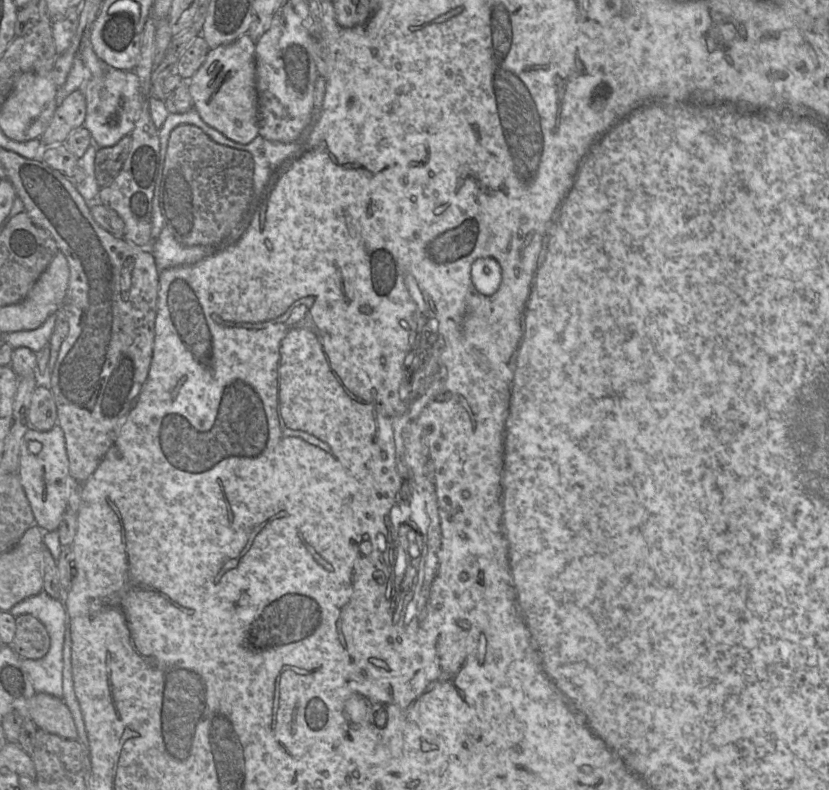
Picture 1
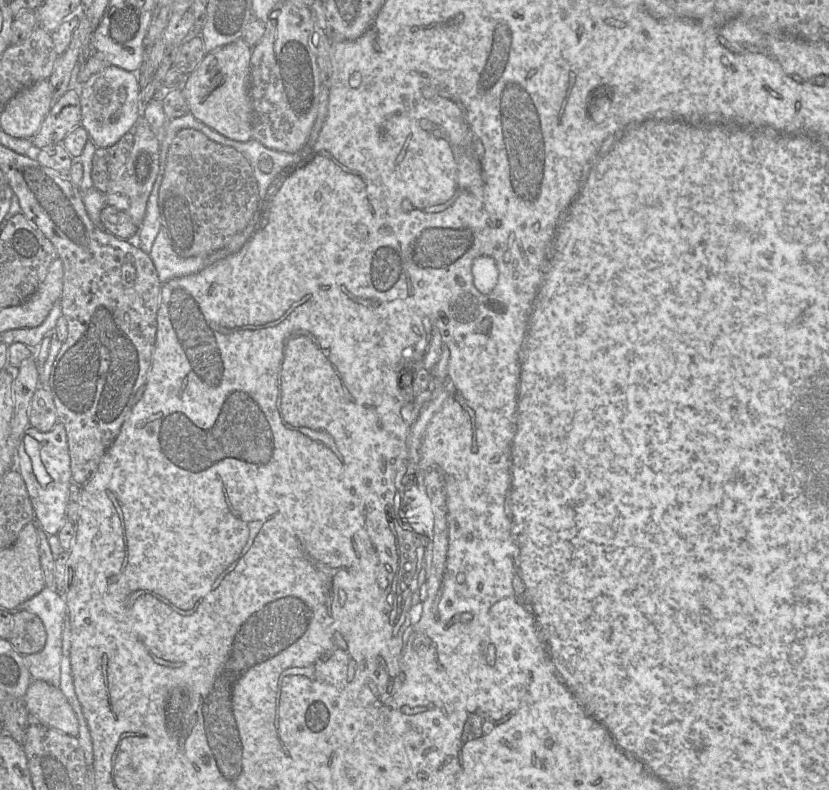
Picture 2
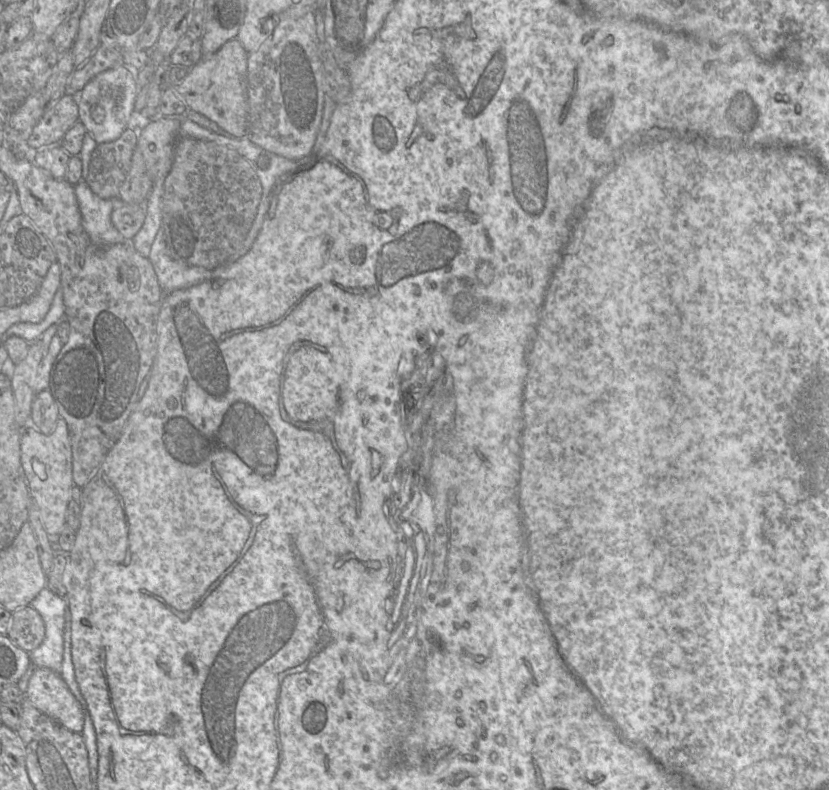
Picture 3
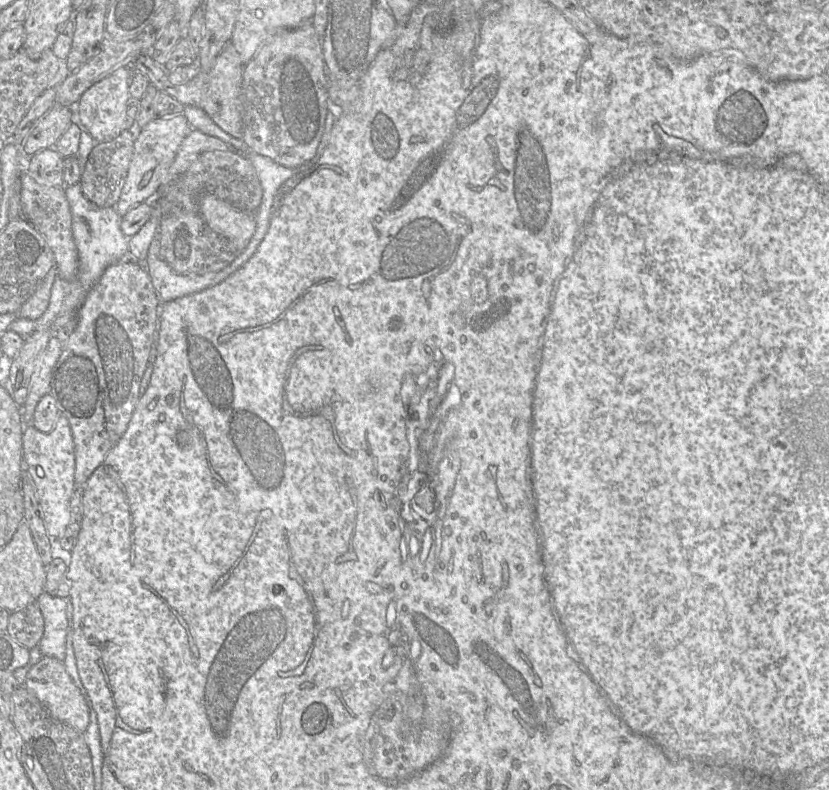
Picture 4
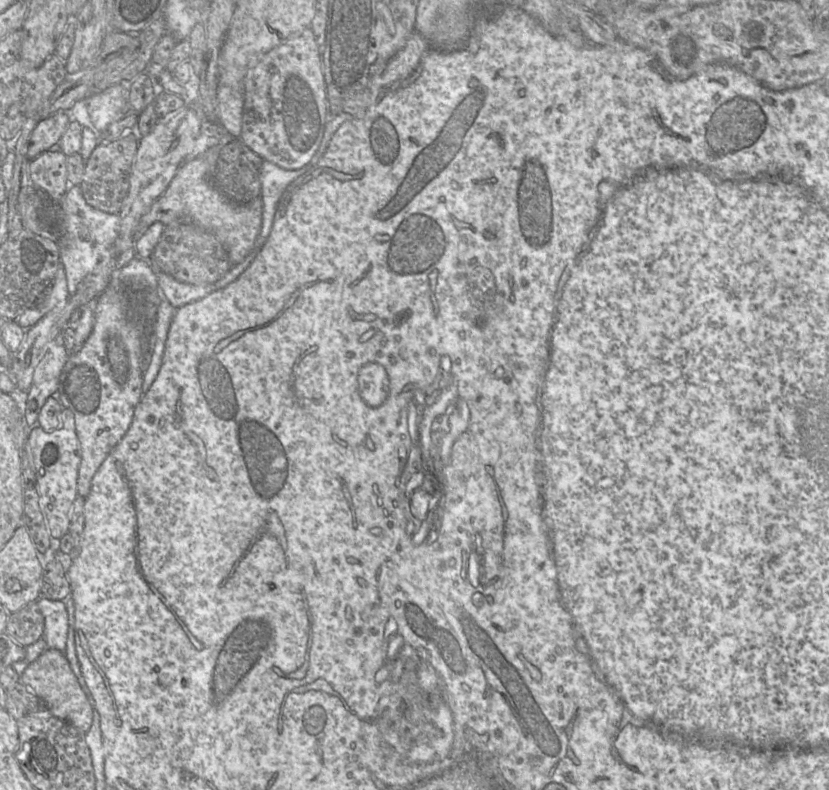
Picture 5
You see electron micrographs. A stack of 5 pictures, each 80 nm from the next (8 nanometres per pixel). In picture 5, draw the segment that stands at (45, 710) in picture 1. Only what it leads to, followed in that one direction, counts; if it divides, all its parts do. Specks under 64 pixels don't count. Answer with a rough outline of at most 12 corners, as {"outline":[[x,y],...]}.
{"outline":[[47,648],[19,682],[84,733],[92,706],[63,652]]}

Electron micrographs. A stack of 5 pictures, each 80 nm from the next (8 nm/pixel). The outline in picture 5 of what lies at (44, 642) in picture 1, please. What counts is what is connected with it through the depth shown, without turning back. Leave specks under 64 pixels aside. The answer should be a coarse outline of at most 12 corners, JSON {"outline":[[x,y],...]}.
{"outline":[[31,602],[8,615],[5,633],[24,648],[43,638]]}

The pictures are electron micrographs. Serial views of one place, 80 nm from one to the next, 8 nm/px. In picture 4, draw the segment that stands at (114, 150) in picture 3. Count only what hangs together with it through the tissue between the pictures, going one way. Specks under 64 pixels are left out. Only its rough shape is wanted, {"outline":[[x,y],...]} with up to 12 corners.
{"outline":[[128,129],[92,149],[80,180],[86,199],[116,206],[136,139]]}

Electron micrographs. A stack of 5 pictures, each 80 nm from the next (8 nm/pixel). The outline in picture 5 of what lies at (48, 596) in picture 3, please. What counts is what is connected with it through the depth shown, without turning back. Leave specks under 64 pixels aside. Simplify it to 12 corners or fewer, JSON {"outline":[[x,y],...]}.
{"outline":[[40,597],[47,648],[64,653],[68,619],[65,602]]}

